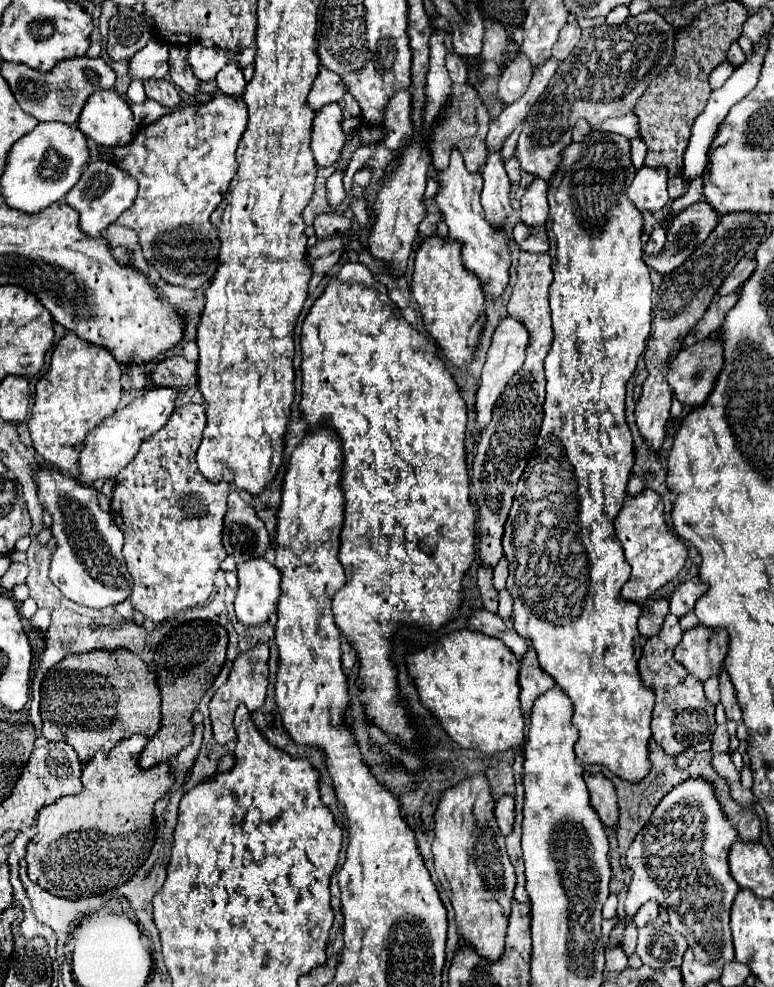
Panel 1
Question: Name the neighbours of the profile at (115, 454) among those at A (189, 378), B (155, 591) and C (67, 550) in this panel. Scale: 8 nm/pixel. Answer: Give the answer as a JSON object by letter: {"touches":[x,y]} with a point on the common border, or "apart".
{"A":{"touches":[165,385]},"B":{"touches":[142,443]},"C":{"touches":[82,483]}}

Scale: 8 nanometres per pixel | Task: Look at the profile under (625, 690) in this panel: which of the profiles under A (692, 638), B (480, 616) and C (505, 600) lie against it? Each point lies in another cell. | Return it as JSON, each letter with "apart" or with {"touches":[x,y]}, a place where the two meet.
{"A":"apart","B":{"touches":[518,634]},"C":{"touches":[512,604]}}

